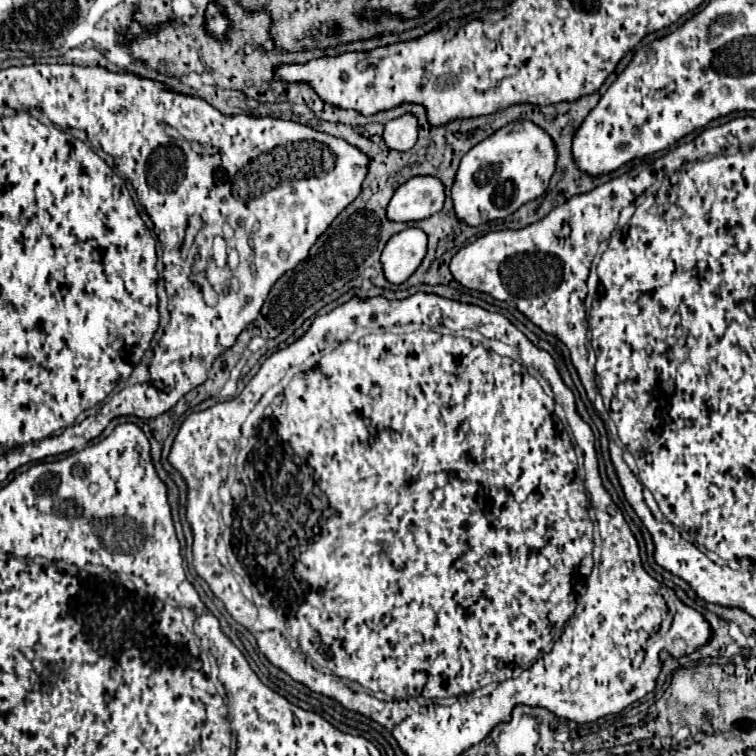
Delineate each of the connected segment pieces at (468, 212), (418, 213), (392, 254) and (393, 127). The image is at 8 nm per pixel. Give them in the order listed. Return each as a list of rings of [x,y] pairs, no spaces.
[[[516,120],[502,126],[496,134],[464,154],[452,186],[456,216],[468,226],[478,226],[514,214],[522,204],[536,200],[546,192],[556,170],[556,160],[556,144],[544,128],[528,120]]]
[[[414,176],[394,192],[388,204],[388,218],[396,222],[430,218],[442,210],[444,198],[444,184],[438,178]]]
[[[416,226],[394,234],[382,252],[382,266],[386,278],[392,284],[402,284],[404,280],[408,280],[422,264],[426,256],[426,246],[428,236]]]
[[[404,114],[386,124],[384,142],[400,152],[410,150],[418,140],[418,118],[414,114]]]

